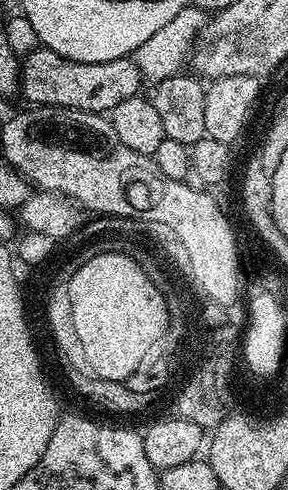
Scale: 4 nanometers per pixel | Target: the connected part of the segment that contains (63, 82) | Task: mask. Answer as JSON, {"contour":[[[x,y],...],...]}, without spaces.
{"contour":[[[38,48],[24,55],[21,64],[21,94],[33,106],[58,106],[108,115],[115,104],[142,93],[143,79],[132,57],[106,62],[80,62],[59,56],[59,52]]]}

